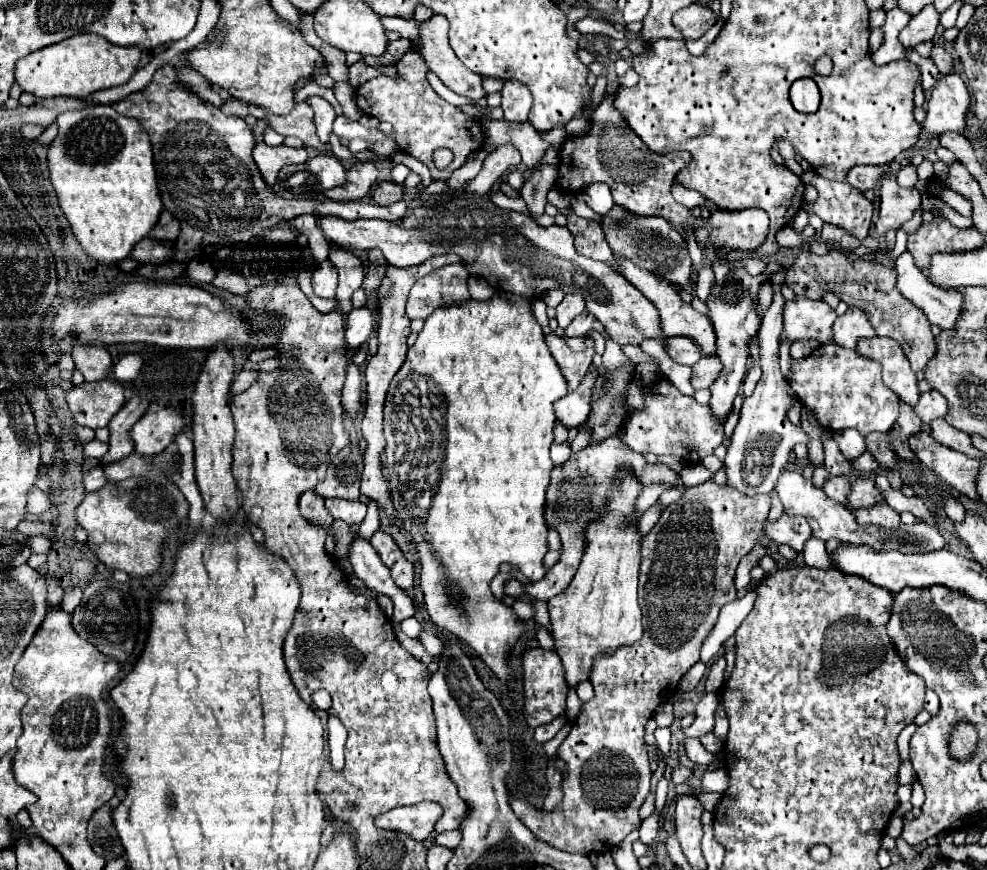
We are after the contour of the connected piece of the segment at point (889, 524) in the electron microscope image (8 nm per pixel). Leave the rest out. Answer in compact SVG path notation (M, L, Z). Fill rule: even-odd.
M886 502L874 504L874 508L858 508L856 520L860 526L878 526L884 530L896 530L900 526L900 514L892 510Z

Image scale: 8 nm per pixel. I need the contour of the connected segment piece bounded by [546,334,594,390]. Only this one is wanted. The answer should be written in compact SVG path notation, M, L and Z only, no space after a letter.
M548 334L546 336L546 344L556 360L556 364L560 366L562 374L566 376L570 390L578 388L582 376L588 372L590 364L592 364L592 356L594 356L594 340L590 336L584 338L586 348L582 352L574 352L564 338L556 336L556 334Z

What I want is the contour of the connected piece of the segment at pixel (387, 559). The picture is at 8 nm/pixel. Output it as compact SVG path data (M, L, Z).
M376 530L374 536L370 538L370 542L372 542L374 550L378 552L380 560L382 560L388 568L390 568L396 560L400 560L400 558L404 556L402 550L398 548L398 544L392 540L392 536L386 534L386 532L382 532L382 530Z

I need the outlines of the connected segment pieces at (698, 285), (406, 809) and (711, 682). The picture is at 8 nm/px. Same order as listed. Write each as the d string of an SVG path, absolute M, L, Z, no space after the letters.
M703 264L697 271L697 277L694 284L696 296L705 302L710 295L710 290L715 282L714 273L711 267Z
M416 804L416 806L402 806L378 816L374 822L380 828L392 828L410 834L420 842L428 842L436 832L434 826L442 816L440 804Z
M720 654L716 658L716 662L710 666L710 672L706 676L706 692L712 692L716 694L720 690L720 686L724 684L724 668L726 668L726 660L724 656Z

